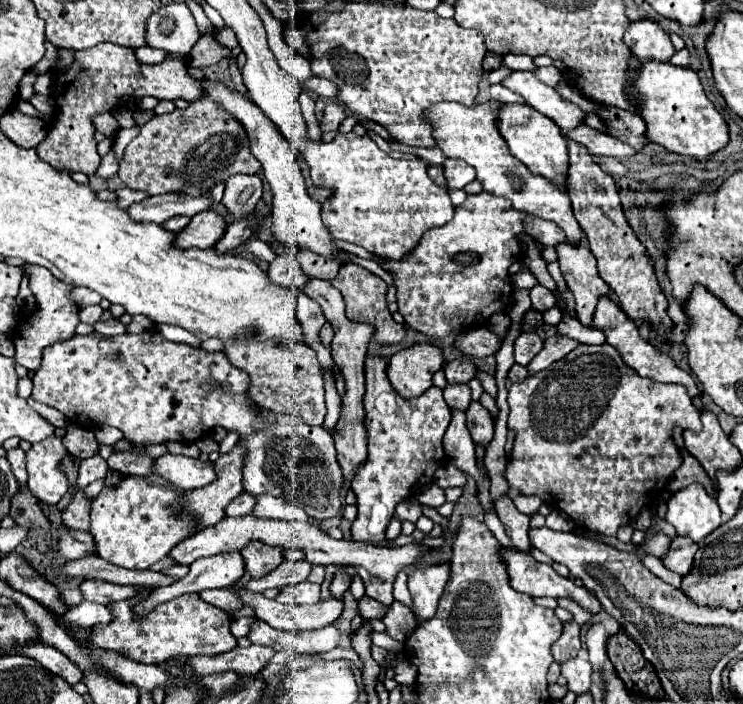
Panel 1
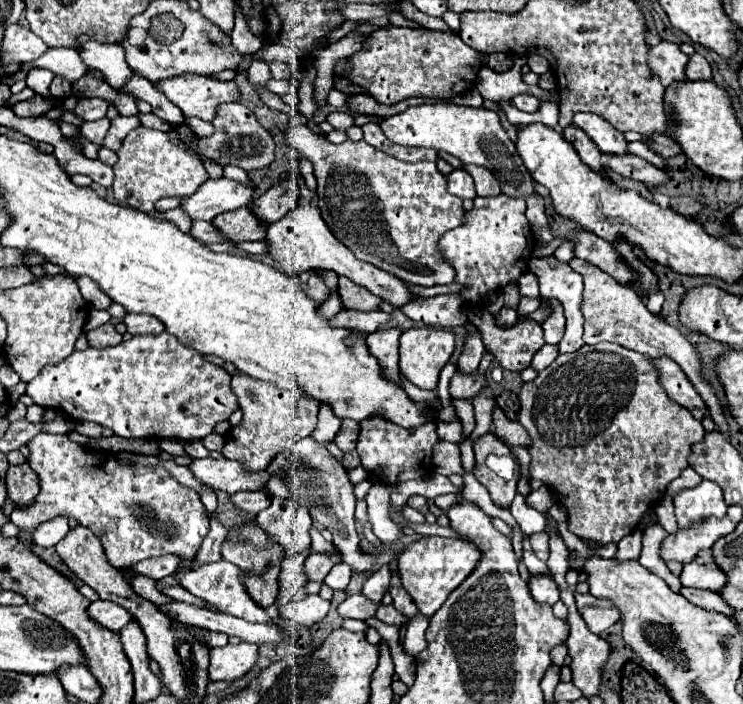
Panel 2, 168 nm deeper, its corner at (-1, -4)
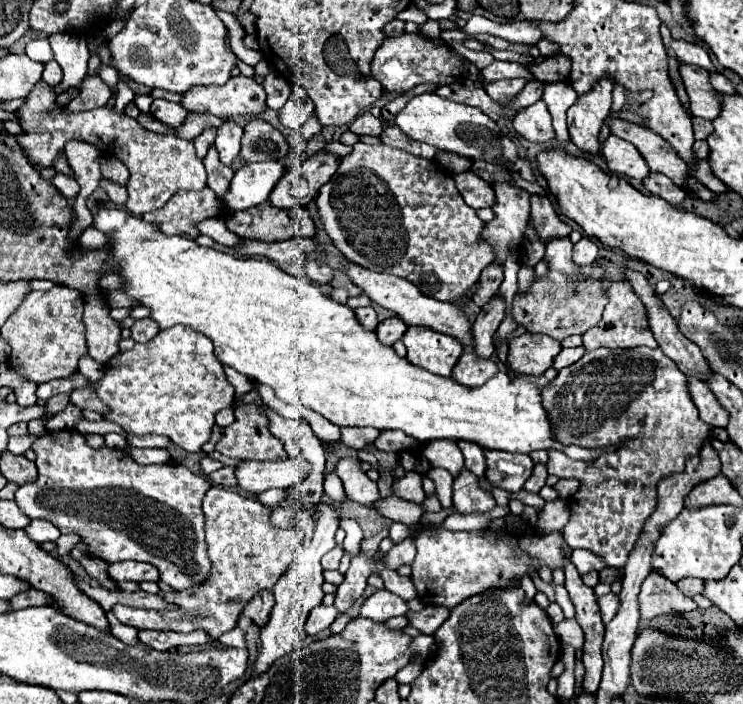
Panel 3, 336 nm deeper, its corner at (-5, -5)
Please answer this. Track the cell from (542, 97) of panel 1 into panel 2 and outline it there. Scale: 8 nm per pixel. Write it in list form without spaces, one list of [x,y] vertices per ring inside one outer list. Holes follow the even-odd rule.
[[[574,114],[572,124],[578,124],[600,148],[602,154],[608,156],[624,156],[628,152],[628,140],[622,132],[614,130],[604,118],[598,118],[596,114]]]

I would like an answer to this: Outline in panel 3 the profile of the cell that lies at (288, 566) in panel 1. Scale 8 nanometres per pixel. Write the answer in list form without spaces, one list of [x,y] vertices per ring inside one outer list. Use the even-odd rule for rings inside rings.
[[[336,545],[332,551],[328,551],[328,553],[322,557],[322,567],[324,567],[324,569],[338,569],[340,557],[342,557],[342,547]]]

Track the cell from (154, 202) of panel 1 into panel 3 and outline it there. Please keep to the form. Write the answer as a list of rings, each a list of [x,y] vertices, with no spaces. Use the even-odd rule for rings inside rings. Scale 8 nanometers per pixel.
[[[276,161],[246,163],[234,173],[226,195],[220,199],[224,213],[242,211],[268,201],[268,195],[282,173],[284,167]]]

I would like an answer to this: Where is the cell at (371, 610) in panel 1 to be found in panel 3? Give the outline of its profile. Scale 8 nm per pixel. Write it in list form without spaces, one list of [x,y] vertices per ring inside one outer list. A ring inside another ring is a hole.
[[[434,605],[424,607],[420,613],[412,613],[412,611],[406,613],[410,625],[416,627],[418,631],[422,631],[422,633],[428,633],[428,635],[432,635],[448,619],[448,615],[450,615],[448,609],[434,607]]]

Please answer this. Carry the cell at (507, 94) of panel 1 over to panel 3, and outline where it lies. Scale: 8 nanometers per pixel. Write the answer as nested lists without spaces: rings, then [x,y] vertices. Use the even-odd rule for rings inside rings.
[[[540,99],[530,107],[524,107],[514,117],[514,129],[528,141],[548,141],[554,137],[552,119],[546,109],[546,103]]]

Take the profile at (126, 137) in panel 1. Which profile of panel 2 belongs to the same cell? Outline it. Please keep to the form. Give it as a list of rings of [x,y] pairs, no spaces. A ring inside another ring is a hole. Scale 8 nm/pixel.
[[[138,126],[126,136],[122,148],[118,150],[114,174],[114,198],[120,204],[126,204],[140,212],[152,212],[156,200],[164,196],[190,196],[208,180],[208,172],[200,158],[174,144],[168,134],[144,126]]]

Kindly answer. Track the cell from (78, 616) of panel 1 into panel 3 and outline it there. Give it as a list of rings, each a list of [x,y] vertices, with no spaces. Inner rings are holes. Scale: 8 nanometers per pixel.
[[[210,487],[202,501],[202,511],[206,517],[206,543],[208,543],[208,557],[214,565],[214,575],[202,583],[200,587],[194,587],[190,591],[178,591],[178,593],[164,593],[160,595],[168,601],[178,605],[178,611],[148,611],[148,609],[134,609],[126,605],[114,605],[112,613],[118,621],[124,625],[132,625],[136,629],[160,629],[160,631],[194,631],[204,629],[212,639],[218,639],[222,633],[234,629],[240,611],[244,605],[262,589],[272,589],[276,579],[280,579],[290,563],[296,559],[296,549],[302,545],[302,529],[274,529],[270,525],[270,507],[262,507],[262,503],[256,503],[254,499],[238,495],[234,489],[224,487]]]

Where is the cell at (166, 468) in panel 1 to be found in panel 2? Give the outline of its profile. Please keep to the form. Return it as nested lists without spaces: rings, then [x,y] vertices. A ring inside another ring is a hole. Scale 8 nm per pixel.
[[[208,456],[202,460],[194,460],[190,464],[190,470],[206,486],[228,494],[234,494],[240,490],[262,490],[270,480],[270,474],[266,470],[250,472],[244,468],[242,462],[226,460],[226,458],[214,460]]]

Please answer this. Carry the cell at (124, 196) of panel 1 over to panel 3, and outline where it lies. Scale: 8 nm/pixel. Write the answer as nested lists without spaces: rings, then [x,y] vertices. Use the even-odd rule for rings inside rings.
[[[212,189],[204,191],[178,191],[164,207],[158,211],[146,213],[142,219],[148,223],[156,223],[162,227],[166,235],[186,235],[198,237],[196,223],[208,217],[222,215],[222,203],[214,195]]]

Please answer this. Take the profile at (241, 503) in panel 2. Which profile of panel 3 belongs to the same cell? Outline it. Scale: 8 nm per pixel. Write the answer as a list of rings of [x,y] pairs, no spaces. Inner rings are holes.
[[[270,489],[270,491],[262,491],[256,495],[256,501],[260,501],[266,507],[276,507],[286,499],[286,491],[284,489]]]

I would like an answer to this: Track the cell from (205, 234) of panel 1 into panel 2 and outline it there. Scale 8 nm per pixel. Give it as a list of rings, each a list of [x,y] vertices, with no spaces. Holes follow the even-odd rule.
[[[238,208],[232,212],[218,214],[214,218],[216,228],[234,242],[244,240],[266,240],[266,226],[256,218],[250,208]]]

